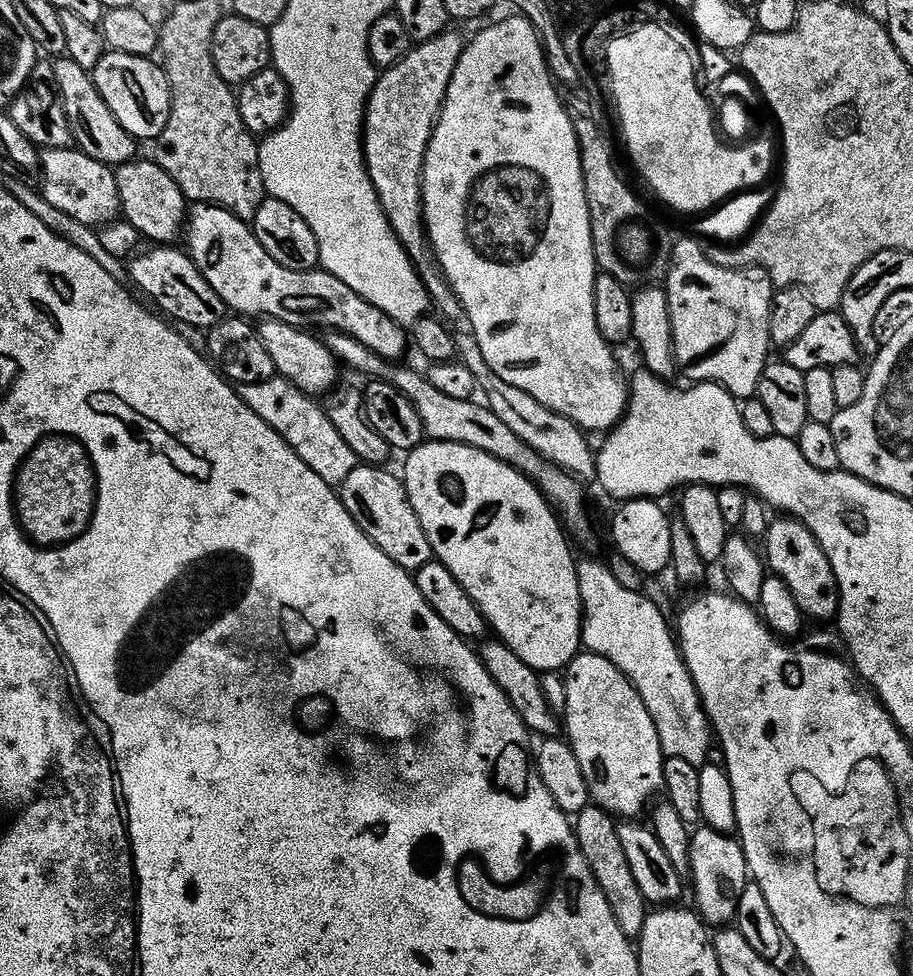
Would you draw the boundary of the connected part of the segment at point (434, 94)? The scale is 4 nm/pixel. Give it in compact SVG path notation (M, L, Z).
M445 30L434 38L413 43L397 64L391 64L377 75L364 106L362 129L364 165L378 194L378 202L401 246L408 251L412 263L419 269L429 301L437 308L435 311L449 321L461 319L464 308L440 275L440 269L430 262L430 249L420 210L420 175L432 127L444 101L446 86L450 83L450 74L454 74L454 66L466 43L465 37L452 31Z

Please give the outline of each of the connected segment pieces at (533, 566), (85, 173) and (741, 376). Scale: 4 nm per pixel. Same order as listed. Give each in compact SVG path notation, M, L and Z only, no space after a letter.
M425 439L417 448L413 448L411 452L407 453L403 460L404 489L410 498L410 506L414 506L414 514L418 514L418 522L422 522L422 530L426 530L426 538L430 538L433 557L440 560L442 566L446 566L446 570L450 570L450 574L454 574L454 578L458 578L458 582L462 582L462 590L466 590L466 594L470 594L470 598L474 598L478 610L482 610L482 614L488 619L489 629L506 646L510 646L510 650L514 650L514 654L518 654L518 658L522 658L522 662L526 662L526 666L536 669L539 673L563 669L582 648L580 638L582 605L576 577L577 557L572 556L572 548L568 545L567 538L564 537L565 529L562 527L562 521L552 505L548 503L543 492L514 466L462 442Z
M46 148L40 152L38 191L54 210L78 218L78 222L99 226L121 215L115 171L104 172L107 164L90 158L81 148Z
M691 235L677 239L672 246L672 263L668 275L662 281L670 310L672 349L677 365L692 382L721 384L728 393L737 398L756 394L758 378L770 359L768 319L772 309L774 285L770 274L761 268L728 268L721 262L708 259L706 248Z

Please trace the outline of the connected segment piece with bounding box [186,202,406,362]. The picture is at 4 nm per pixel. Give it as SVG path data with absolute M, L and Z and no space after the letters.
M196 202L186 212L186 251L198 266L202 278L210 282L225 309L245 318L281 320L295 328L335 330L362 342L383 360L399 361L406 348L406 332L378 306L366 302L342 278L323 270L303 272L278 266L252 233L249 221L240 220L217 204Z

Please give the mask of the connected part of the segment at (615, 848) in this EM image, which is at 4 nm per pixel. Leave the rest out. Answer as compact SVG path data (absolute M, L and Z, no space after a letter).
M591 802L583 810L575 813L572 820L572 829L576 832L578 846L586 858L586 862L590 866L594 878L598 882L602 894L606 894L606 902L610 902L610 914L614 914L614 922L618 922L618 926L622 926L622 934L626 934L630 938L636 938L639 937L642 930L642 922L648 917L650 905L647 900L642 898L642 894L634 882L634 873L626 863L626 853L622 851L622 842L618 842L618 830L616 826L617 821L611 812L607 812L605 808L600 808L597 804Z

